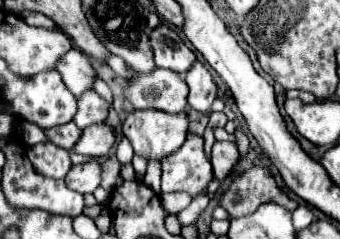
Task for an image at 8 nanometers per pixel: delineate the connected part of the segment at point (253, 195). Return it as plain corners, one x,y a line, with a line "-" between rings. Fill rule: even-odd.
253,165
251,169
239,173
231,181
227,191
219,197
219,205
229,213
229,219
251,215
257,211
259,205
269,203
269,201
279,203
289,211
297,209
297,201
293,201
287,193
283,193
279,189
279,185
269,169
259,167
259,165
-
235,195
243,197
243,201
239,205
233,205

